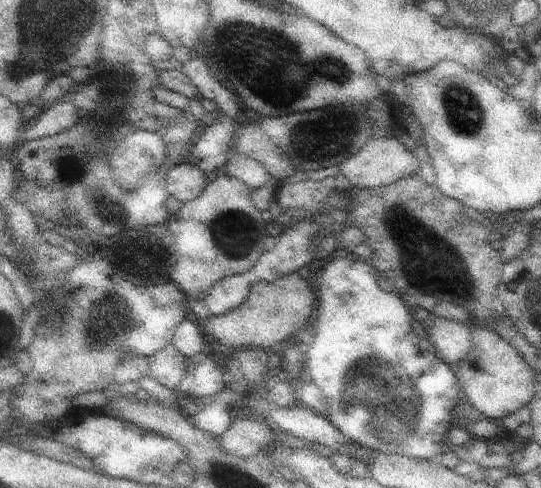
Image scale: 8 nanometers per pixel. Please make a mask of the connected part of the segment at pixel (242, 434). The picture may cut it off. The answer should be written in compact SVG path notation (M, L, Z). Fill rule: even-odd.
M233 418L231 428L227 432L223 432L221 436L217 436L221 440L221 446L225 452L235 454L239 458L248 458L249 456L256 456L261 450L269 448L269 444L279 442L283 438L283 433L278 428L269 428L265 422L255 420L251 422L246 418Z

